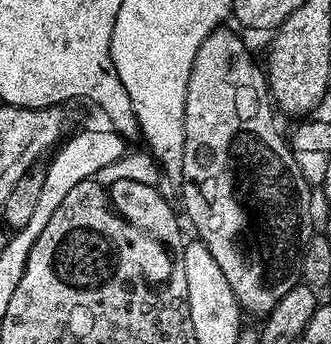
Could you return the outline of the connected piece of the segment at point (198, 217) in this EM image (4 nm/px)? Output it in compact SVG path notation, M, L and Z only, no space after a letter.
M217 27L212 34L198 47L198 55L194 55L192 64L192 74L190 83L186 87L186 107L184 108L184 126L186 127L186 143L184 144L184 158L182 159L182 194L184 193L184 209L188 212L188 217L192 220L192 225L196 228L195 233L204 246L214 255L214 260L218 267L222 267L222 273L230 282L230 287L234 287L234 295L238 299L241 310L245 314L260 313L267 315L290 291L290 287L301 284L302 278L300 268L302 267L302 255L306 243L314 236L310 221L310 207L314 200L313 186L308 185L306 179L299 170L296 162L296 153L293 152L289 144L289 138L276 126L277 110L274 108L272 100L272 90L268 88L268 79L263 68L256 66L254 58L248 54L248 49L244 46L244 41L236 33L231 33L228 27Z

